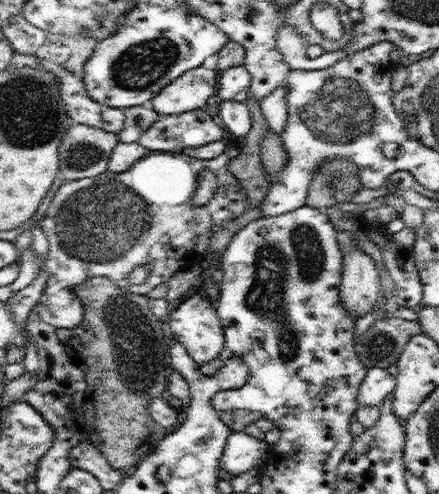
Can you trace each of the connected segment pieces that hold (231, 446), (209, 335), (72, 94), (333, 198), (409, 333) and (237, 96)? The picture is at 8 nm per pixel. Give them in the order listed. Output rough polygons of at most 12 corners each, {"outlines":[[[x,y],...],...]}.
{"outlines":[[[233,432],[222,454],[222,472],[236,477],[264,465],[265,440]],[[193,294],[166,318],[197,365],[224,349],[224,326],[207,296]],[[60,65],[60,100],[72,122],[102,128],[103,106],[83,79]],[[347,159],[316,166],[305,205],[326,210],[362,188]],[[385,315],[360,335],[367,370],[397,364],[419,321]],[[242,64],[219,72],[216,94],[246,102],[251,74]]]}

